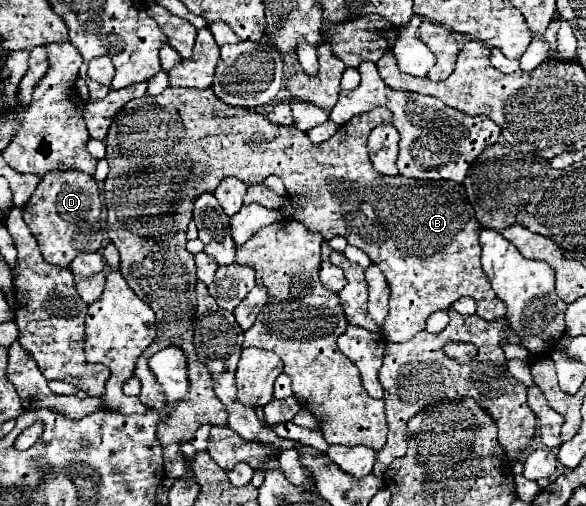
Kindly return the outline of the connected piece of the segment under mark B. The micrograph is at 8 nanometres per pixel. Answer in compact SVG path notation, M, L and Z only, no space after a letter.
M166 87L160 95L150 95L150 105L124 105L116 113L106 143L106 161L110 173L104 181L104 201L108 209L106 231L110 241L120 251L120 273L134 289L134 293L148 303L156 313L156 339L146 347L138 357L134 375L142 383L138 399L146 407L162 407L162 393L148 369L148 359L160 347L176 345L184 352L187 359L190 391L186 399L168 415L158 427L158 439L164 449L164 471L168 479L180 479L188 467L186 457L182 455L182 443L190 441L194 431L204 423L226 425L226 409L220 399L214 395L212 379L204 363L200 363L192 345L194 331L194 287L196 287L196 267L194 255L186 251L186 227L192 219L194 201L204 191L214 191L222 177L234 175L246 185L262 183L268 175L276 175L284 181L288 199L292 203L290 219L302 223L308 231L320 233L324 241L330 241L336 235L342 235L350 245L362 249L374 265L386 275L390 285L390 313L384 323L384 337L392 343L406 343L418 331L424 329L426 319L432 311L448 309L460 297L472 297L478 305L478 317L494 321L504 317L506 305L490 287L488 277L480 267L480 243L478 231L480 223L474 217L470 201L462 185L454 181L428 181L428 179L408 179L402 175L380 175L374 171L366 151L368 131L378 123L390 123L390 111L376 107L366 115L356 115L348 123L338 127L338 133L324 143L312 143L306 131L296 127L276 125L266 119L266 115L256 113L246 107L230 107L220 97L214 95L210 87L206 89L186 89L186 87Z

